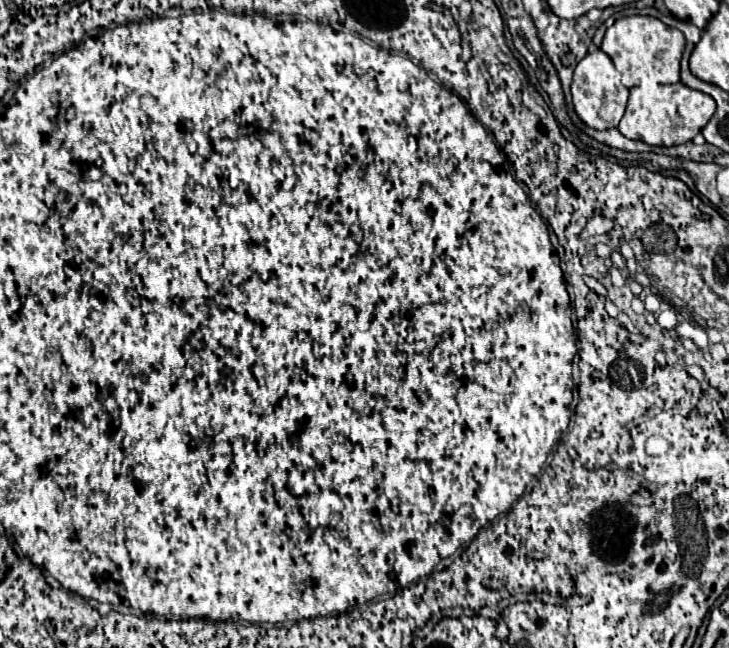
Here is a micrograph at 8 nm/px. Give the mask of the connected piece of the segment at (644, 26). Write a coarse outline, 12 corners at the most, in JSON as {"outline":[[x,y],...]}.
{"outline":[[657,17],[615,21],[601,43],[625,87],[677,83],[685,39]]}

